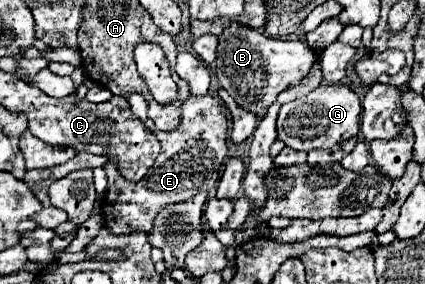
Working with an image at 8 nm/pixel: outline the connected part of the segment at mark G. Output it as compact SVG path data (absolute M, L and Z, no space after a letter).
M321 84L305 98L283 104L277 116L277 138L293 148L309 152L313 148L331 148L359 134L361 100L345 84Z

